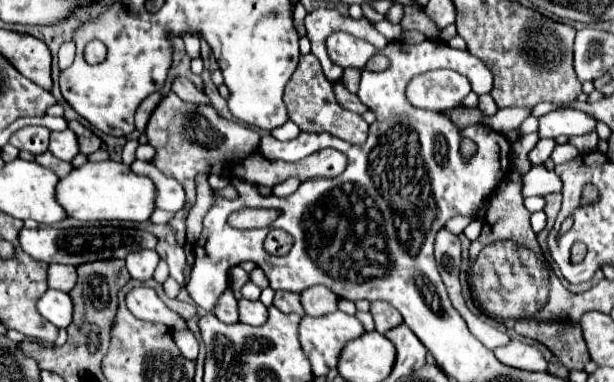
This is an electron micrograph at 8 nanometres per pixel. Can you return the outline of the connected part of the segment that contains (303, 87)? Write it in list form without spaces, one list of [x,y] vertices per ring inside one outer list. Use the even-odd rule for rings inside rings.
[[[313,54],[299,58],[299,68],[293,74],[293,82],[287,84],[283,102],[287,104],[291,120],[303,130],[303,132],[329,132],[337,138],[343,138],[351,144],[363,144],[367,138],[369,124],[355,112],[349,112],[337,104],[333,86],[323,76],[321,64]]]

